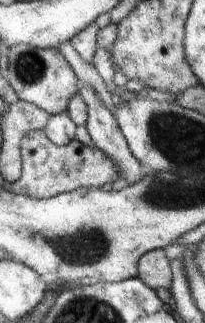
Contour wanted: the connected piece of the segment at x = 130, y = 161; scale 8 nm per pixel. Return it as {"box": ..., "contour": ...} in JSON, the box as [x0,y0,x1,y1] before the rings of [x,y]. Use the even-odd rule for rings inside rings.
{"box":[80,84,147,183],"contour":[[[80,84],[80,93],[88,108],[88,119],[85,127],[101,151],[113,159],[113,163],[119,167],[121,176],[129,183],[135,183],[147,174],[144,168],[129,151],[129,147],[123,137],[113,113],[105,107],[100,95],[91,86]]]}

